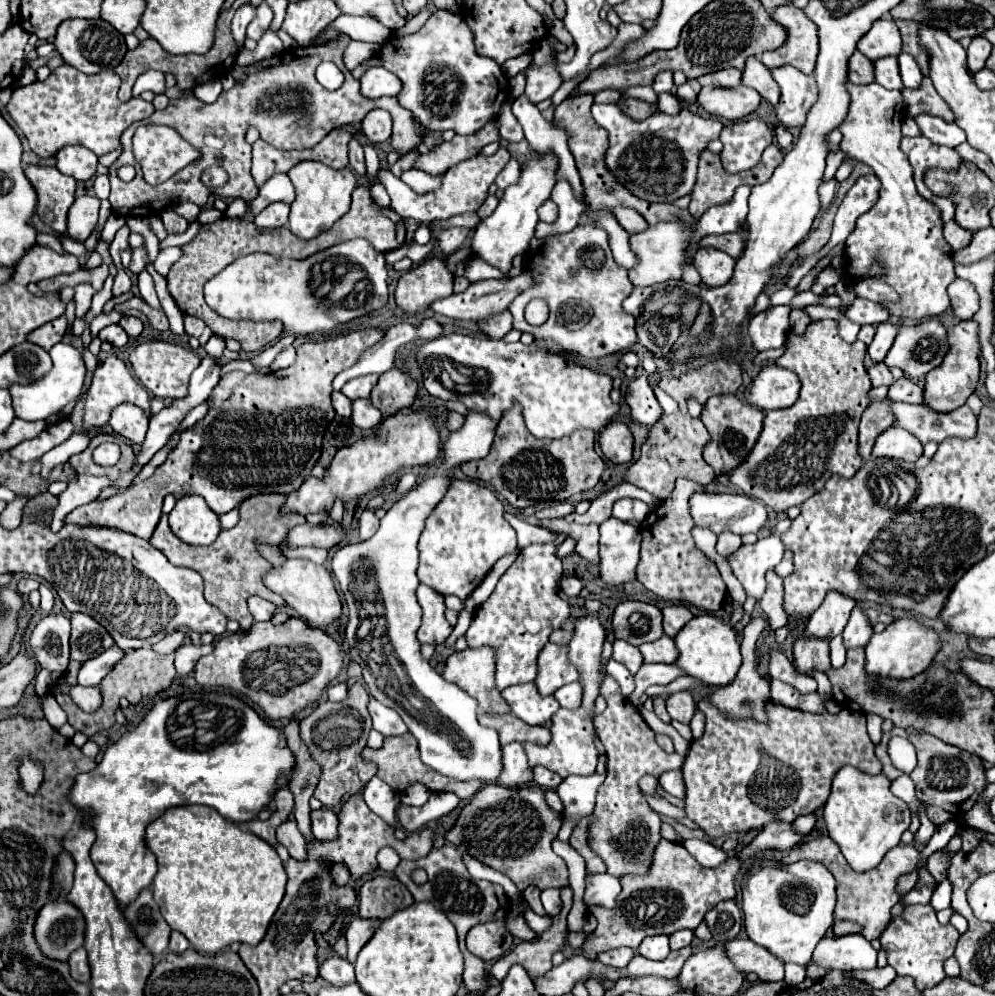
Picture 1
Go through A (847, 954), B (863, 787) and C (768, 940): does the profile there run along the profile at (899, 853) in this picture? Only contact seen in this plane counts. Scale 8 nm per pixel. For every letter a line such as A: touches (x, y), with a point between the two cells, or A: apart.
A: touches (864, 937)
B: touches (849, 864)
C: touches (829, 871)

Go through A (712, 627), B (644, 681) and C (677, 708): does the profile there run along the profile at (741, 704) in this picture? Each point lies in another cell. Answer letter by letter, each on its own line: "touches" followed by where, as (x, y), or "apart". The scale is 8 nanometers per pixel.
A: touches (731, 680)
B: touches (674, 679)
C: touches (679, 690)

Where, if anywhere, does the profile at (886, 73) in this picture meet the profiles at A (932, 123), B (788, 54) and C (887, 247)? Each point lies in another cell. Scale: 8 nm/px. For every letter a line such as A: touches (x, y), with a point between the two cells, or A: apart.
A: apart
B: apart
C: touches (886, 87)

